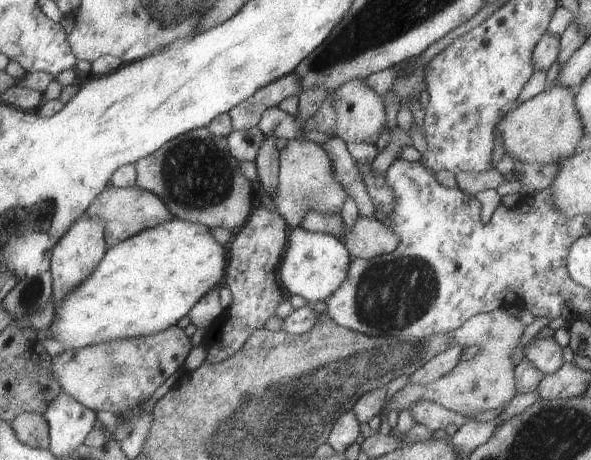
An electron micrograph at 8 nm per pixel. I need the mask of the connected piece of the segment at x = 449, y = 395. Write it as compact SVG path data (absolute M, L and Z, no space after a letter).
M506 307L474 316L455 333L463 342L482 344L480 353L469 361L459 363L450 373L431 384L409 382L403 390L395 394L390 405L387 406L387 414L390 410L397 410L401 414L419 401L435 401L467 416L475 415L476 412L485 412L485 410L501 409L505 405L507 407L513 397L518 394L514 373L516 367L514 351L519 343L518 337L523 336L525 331L525 323L511 316L509 308Z

